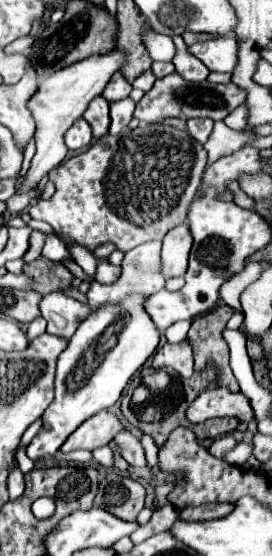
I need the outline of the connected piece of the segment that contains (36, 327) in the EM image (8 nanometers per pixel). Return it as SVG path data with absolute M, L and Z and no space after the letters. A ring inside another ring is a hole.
M38 316L34 322L30 322L30 324L28 324L26 334L28 334L28 338L32 340L32 338L36 338L36 336L44 334L44 330L46 330L46 320L44 320L42 316Z

